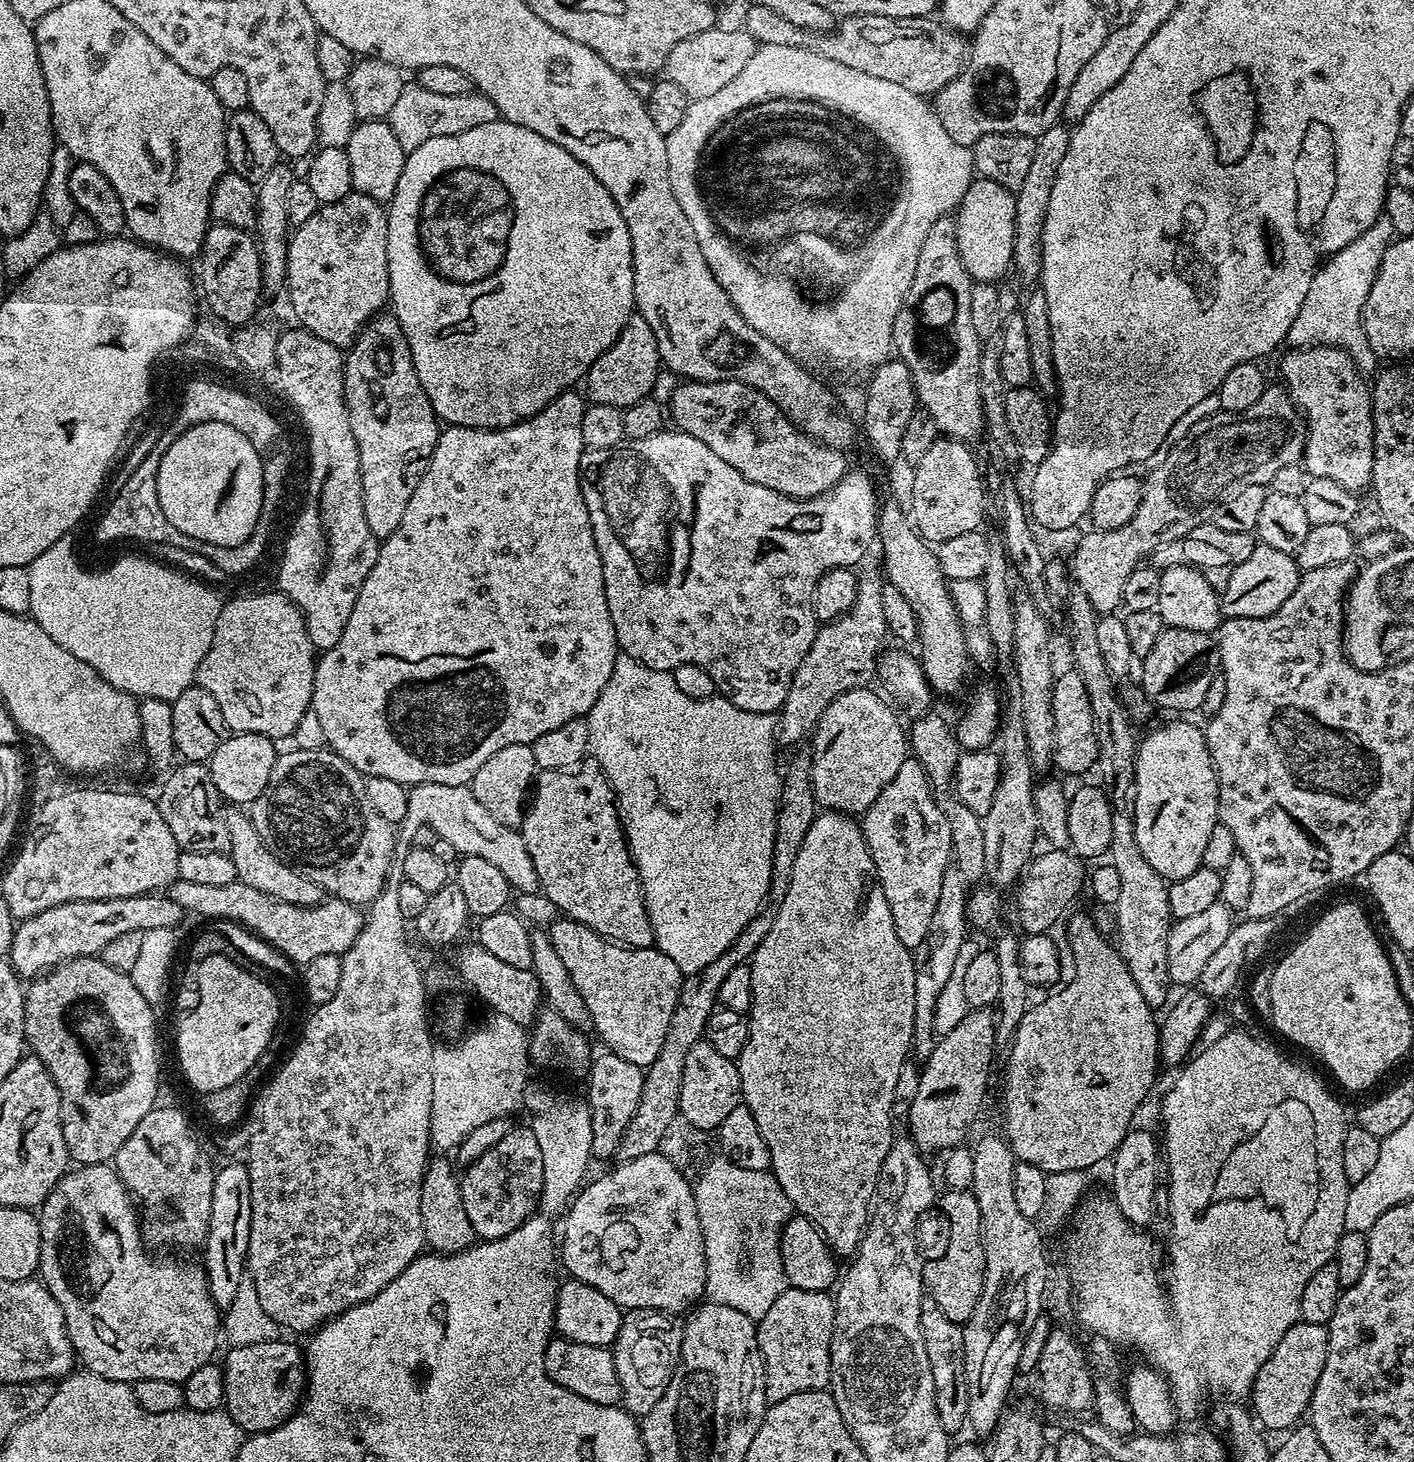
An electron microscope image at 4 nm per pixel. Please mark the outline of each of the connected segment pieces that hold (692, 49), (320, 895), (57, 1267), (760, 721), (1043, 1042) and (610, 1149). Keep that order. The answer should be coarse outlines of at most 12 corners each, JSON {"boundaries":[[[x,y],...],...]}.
{"boundaries":[[[713,26],[682,38],[663,71],[689,101],[722,90],[758,45]],[[247,811],[224,813],[236,879],[310,907],[324,889],[275,856]],[[111,1163],[38,1209],[85,1369],[183,1385],[222,1344],[203,1263],[155,1260]],[[620,654],[588,711],[654,947],[772,886],[777,717]],[[1115,943],[1018,1022],[1017,1161],[1109,1159],[1156,1080],[1160,1030]],[[601,1051],[588,1069],[592,1155],[615,1157],[645,1069]]]}

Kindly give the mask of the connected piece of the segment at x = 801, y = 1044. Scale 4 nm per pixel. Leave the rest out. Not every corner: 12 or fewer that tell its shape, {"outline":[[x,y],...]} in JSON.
{"outline":[[814,818],[750,957],[742,1102],[840,1258],[868,1227],[915,959]]}

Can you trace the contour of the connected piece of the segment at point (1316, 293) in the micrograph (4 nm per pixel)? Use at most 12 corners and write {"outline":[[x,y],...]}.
{"outline":[[1381,214],[1325,259],[1290,326],[1292,348],[1327,344],[1361,370],[1378,357],[1362,313],[1393,239]]}

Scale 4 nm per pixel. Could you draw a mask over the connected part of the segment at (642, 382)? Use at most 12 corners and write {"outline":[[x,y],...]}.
{"outline":[[638,314],[588,367],[591,403],[621,410],[662,373],[658,338]]}

